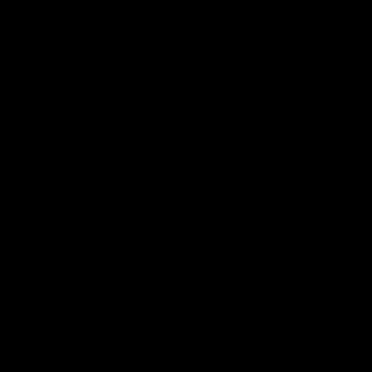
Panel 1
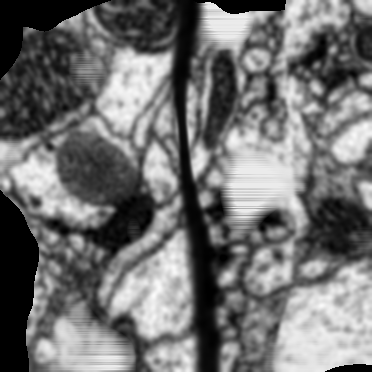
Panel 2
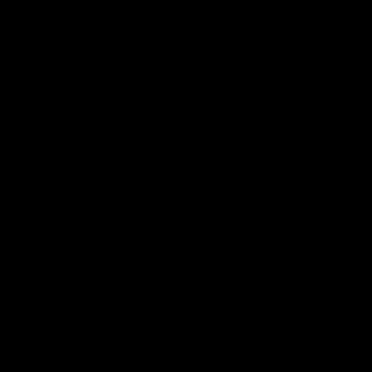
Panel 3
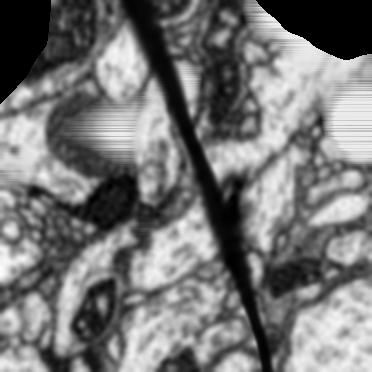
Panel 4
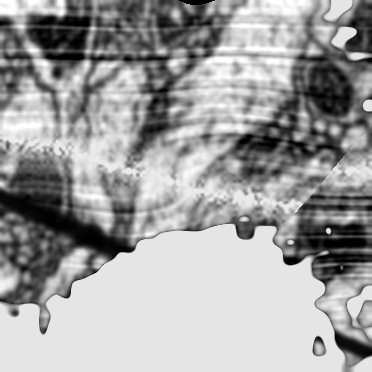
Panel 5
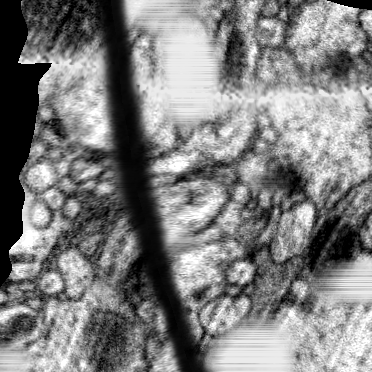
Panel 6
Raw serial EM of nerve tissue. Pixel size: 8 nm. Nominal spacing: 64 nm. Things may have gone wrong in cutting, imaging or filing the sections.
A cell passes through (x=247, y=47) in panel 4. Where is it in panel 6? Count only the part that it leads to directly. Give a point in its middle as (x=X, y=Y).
(x=272, y=32)

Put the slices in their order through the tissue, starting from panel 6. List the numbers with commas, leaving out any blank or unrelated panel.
6, 2, 4, 5

